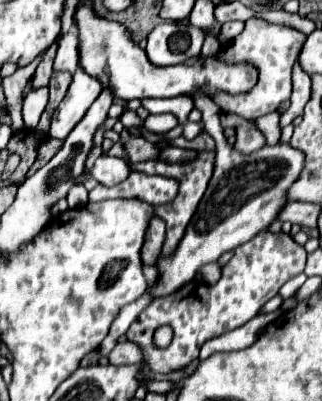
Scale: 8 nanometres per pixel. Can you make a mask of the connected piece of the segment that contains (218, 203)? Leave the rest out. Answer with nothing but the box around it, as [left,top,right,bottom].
[149,96,305,296]

